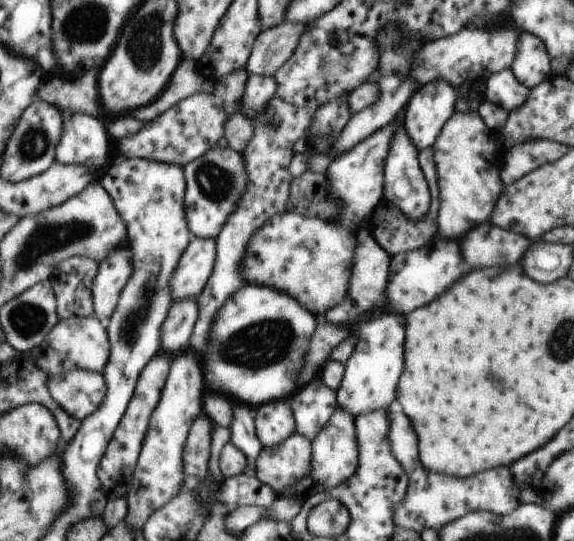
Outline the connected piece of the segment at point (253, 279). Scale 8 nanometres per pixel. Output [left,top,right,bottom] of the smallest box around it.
[240,211,355,315]

